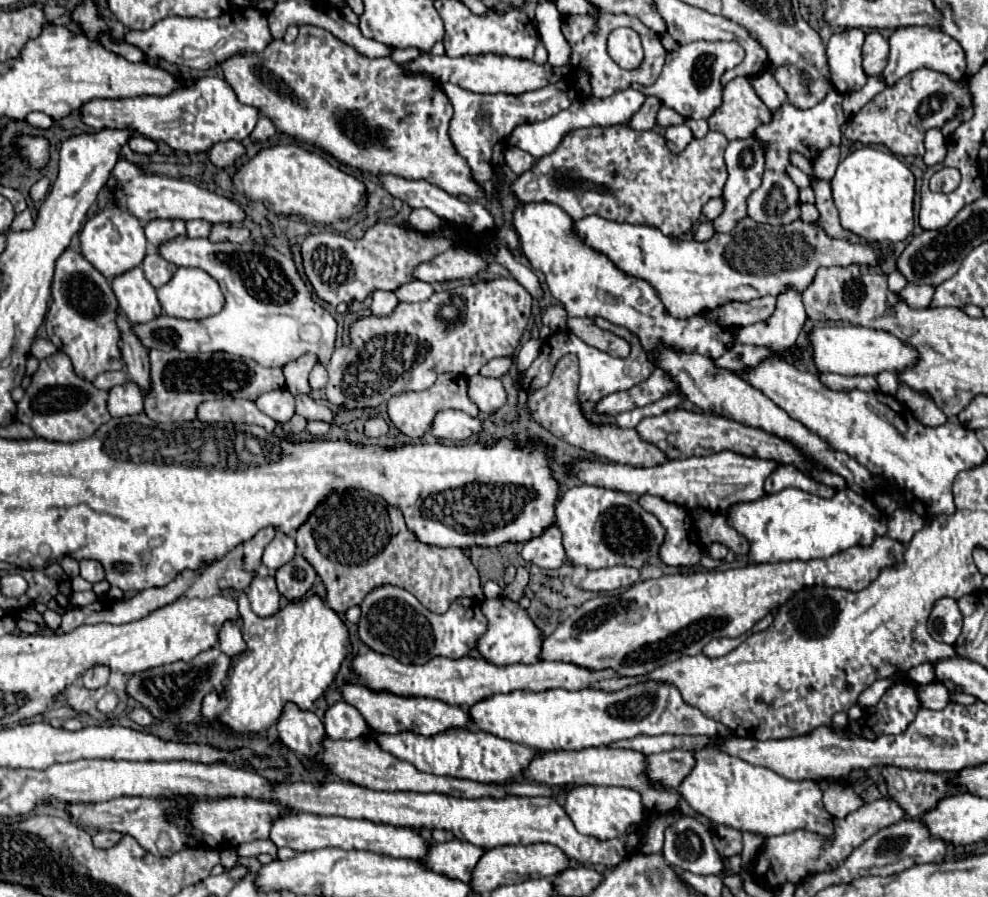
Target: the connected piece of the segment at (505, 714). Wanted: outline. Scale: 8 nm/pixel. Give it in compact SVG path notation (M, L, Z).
M641 682L619 692L601 692L601 690L543 690L543 692L529 692L529 690L513 690L511 694L493 694L491 698L483 698L469 708L471 722L489 734L499 738L535 748L535 750L581 750L589 746L609 746L611 742L619 742L625 738L635 736L655 736L655 734L703 734L703 736L729 736L731 730L721 722L707 718L701 710L683 702L677 688L657 682Z

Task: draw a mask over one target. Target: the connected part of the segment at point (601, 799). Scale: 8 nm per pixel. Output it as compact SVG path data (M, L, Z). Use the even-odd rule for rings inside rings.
M575 786L567 794L565 812L581 834L599 840L617 838L619 834L625 834L629 826L639 824L645 818L645 808L639 792L619 786Z

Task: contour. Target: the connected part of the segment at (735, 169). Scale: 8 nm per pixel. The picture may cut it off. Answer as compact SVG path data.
M745 138L745 140L733 140L729 142L725 150L725 166L727 166L727 182L723 188L723 202L725 208L723 212L711 222L715 232L731 232L739 220L747 216L747 196L761 186L761 176L763 176L763 162L765 154L759 148L755 138Z

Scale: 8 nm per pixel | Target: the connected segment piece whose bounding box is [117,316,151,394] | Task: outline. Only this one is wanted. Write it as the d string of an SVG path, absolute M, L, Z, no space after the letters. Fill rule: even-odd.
M119 316L117 318L119 330L121 330L121 356L129 374L129 380L135 382L143 394L149 394L151 390L151 376L149 376L149 354L143 348L143 344L131 334L131 324Z

